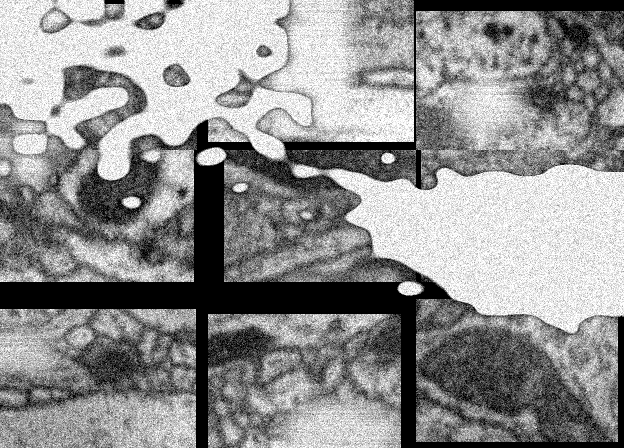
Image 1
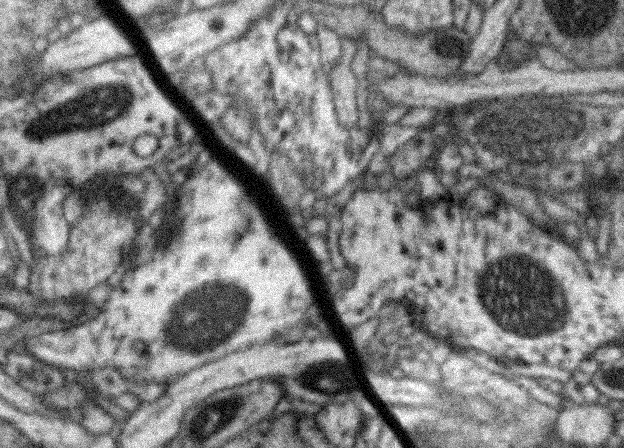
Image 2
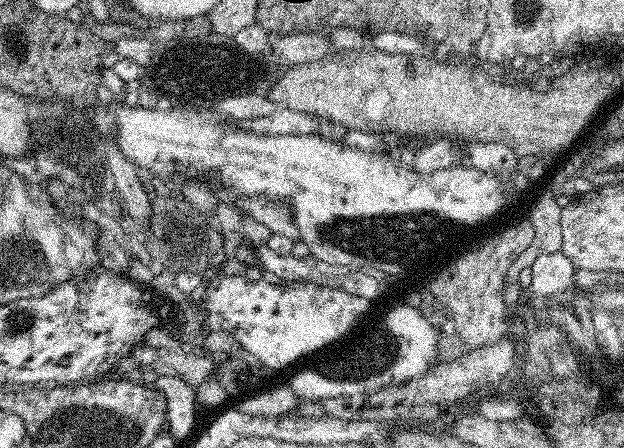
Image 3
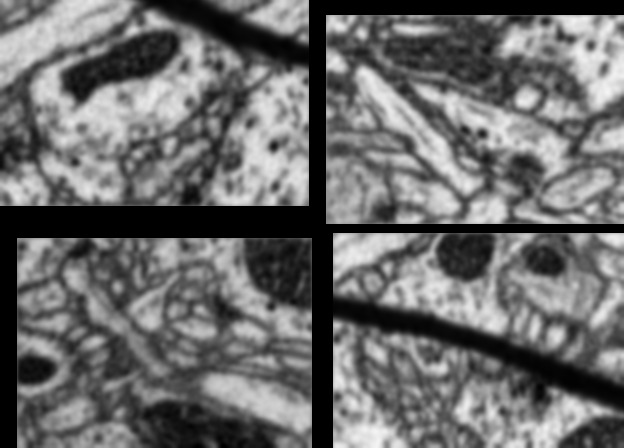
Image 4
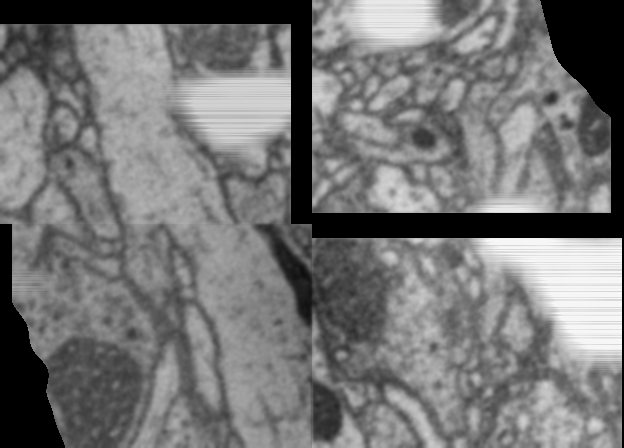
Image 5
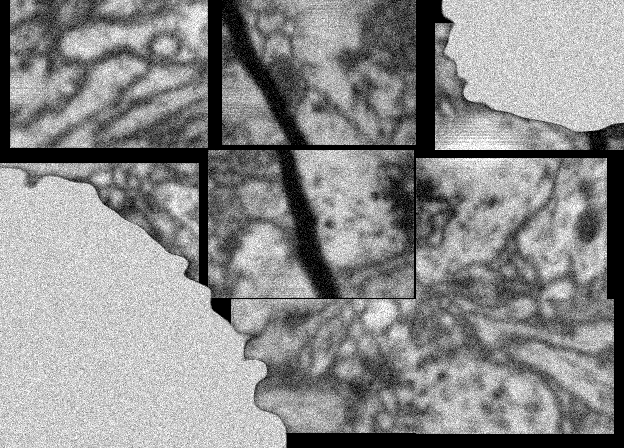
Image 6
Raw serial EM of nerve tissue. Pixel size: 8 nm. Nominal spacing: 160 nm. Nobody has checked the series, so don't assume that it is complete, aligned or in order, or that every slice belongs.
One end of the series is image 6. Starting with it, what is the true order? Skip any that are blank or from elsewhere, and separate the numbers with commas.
6, 4, 2, 3, 1, 5

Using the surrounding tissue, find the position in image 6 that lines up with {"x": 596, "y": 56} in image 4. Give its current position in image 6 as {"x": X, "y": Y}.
{"x": 349, "y": 270}

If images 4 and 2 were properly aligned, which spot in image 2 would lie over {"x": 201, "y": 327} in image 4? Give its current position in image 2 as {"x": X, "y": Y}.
{"x": 431, "y": 349}

